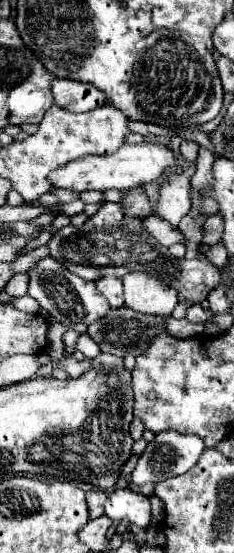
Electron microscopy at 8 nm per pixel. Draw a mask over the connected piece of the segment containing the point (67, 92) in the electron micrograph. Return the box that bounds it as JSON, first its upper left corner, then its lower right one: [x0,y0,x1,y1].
[52,80,106,114]

